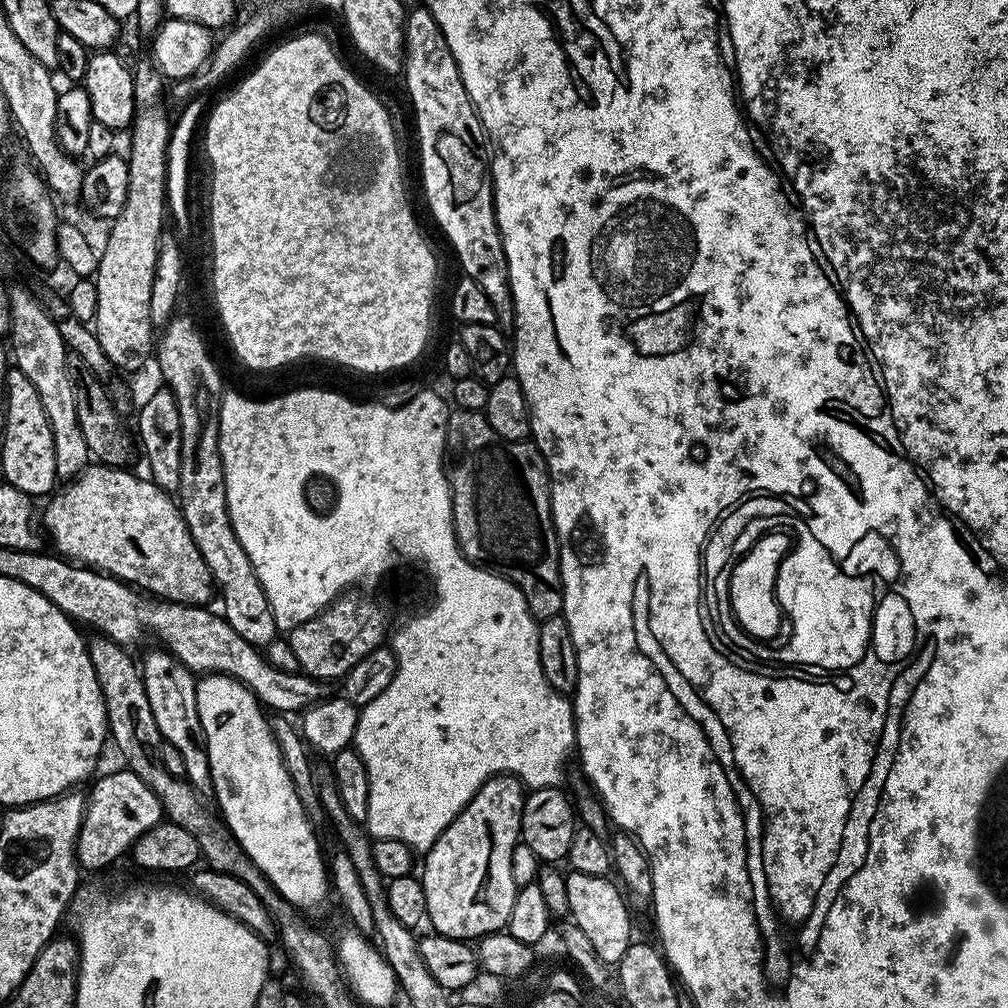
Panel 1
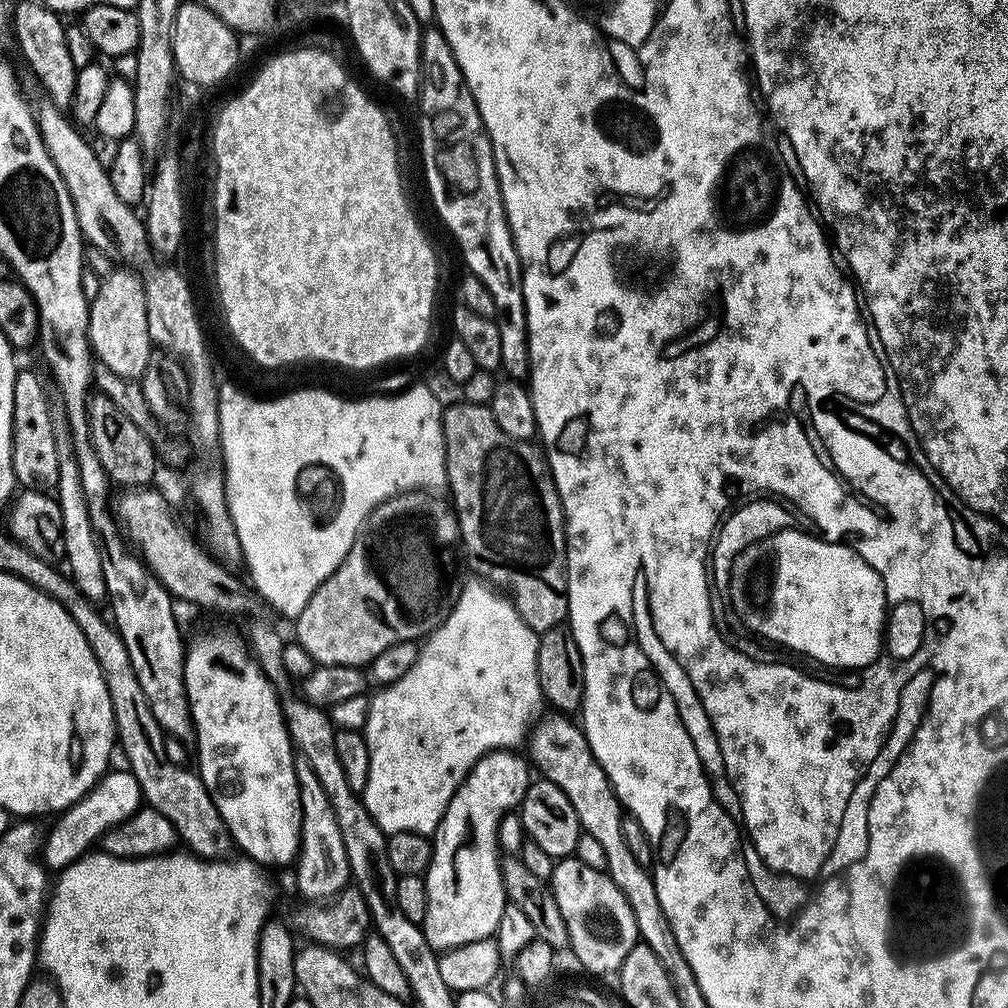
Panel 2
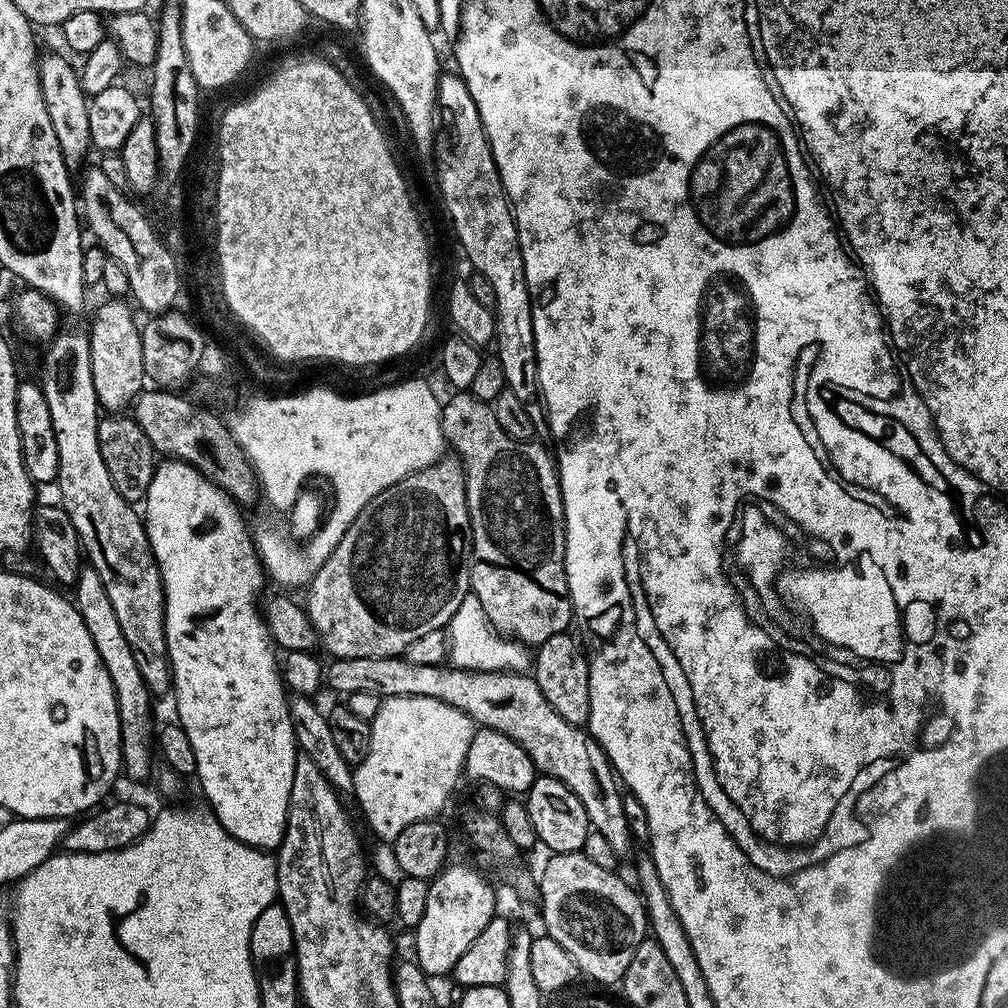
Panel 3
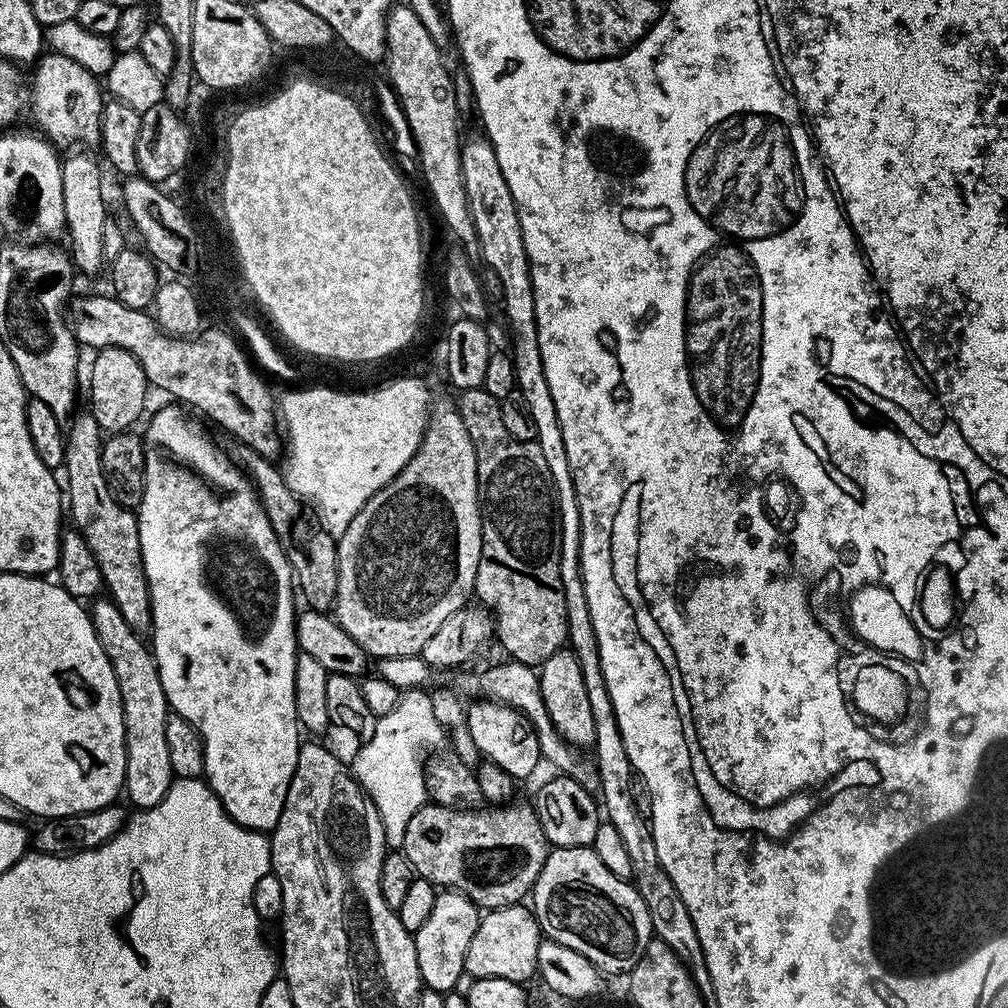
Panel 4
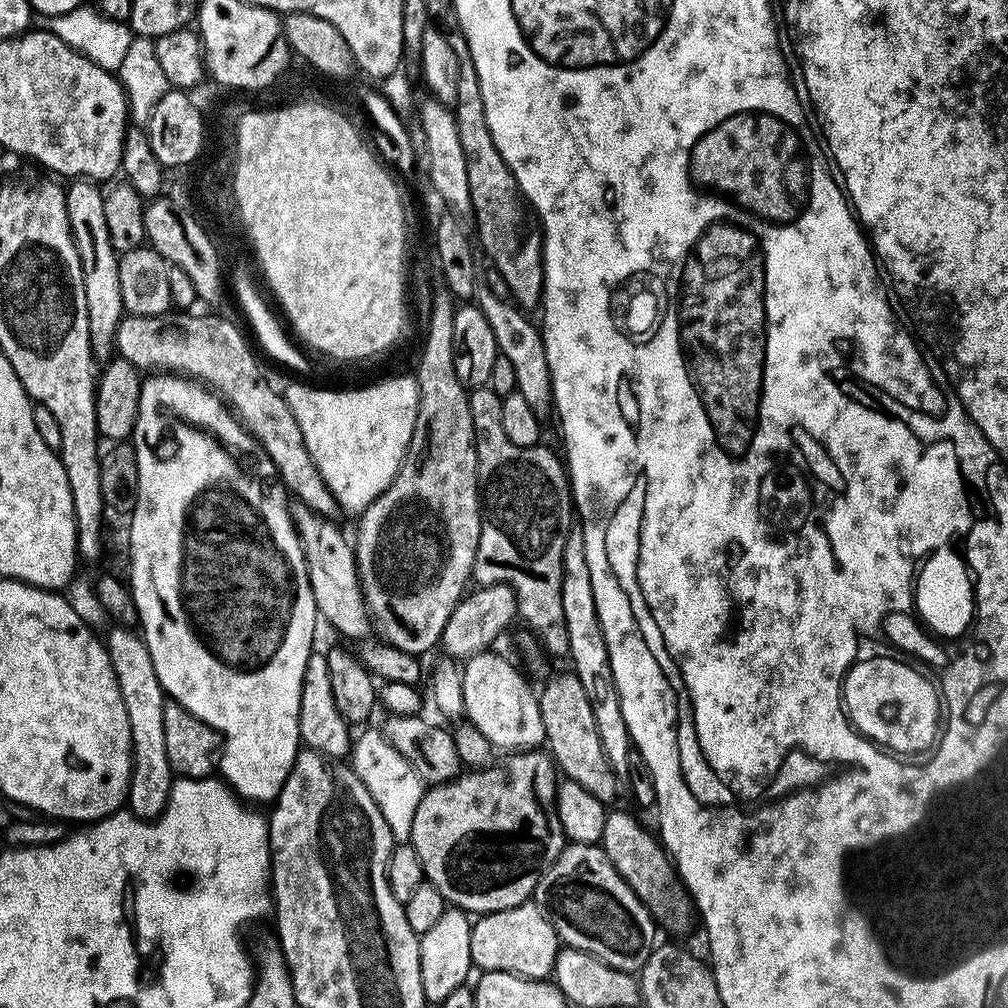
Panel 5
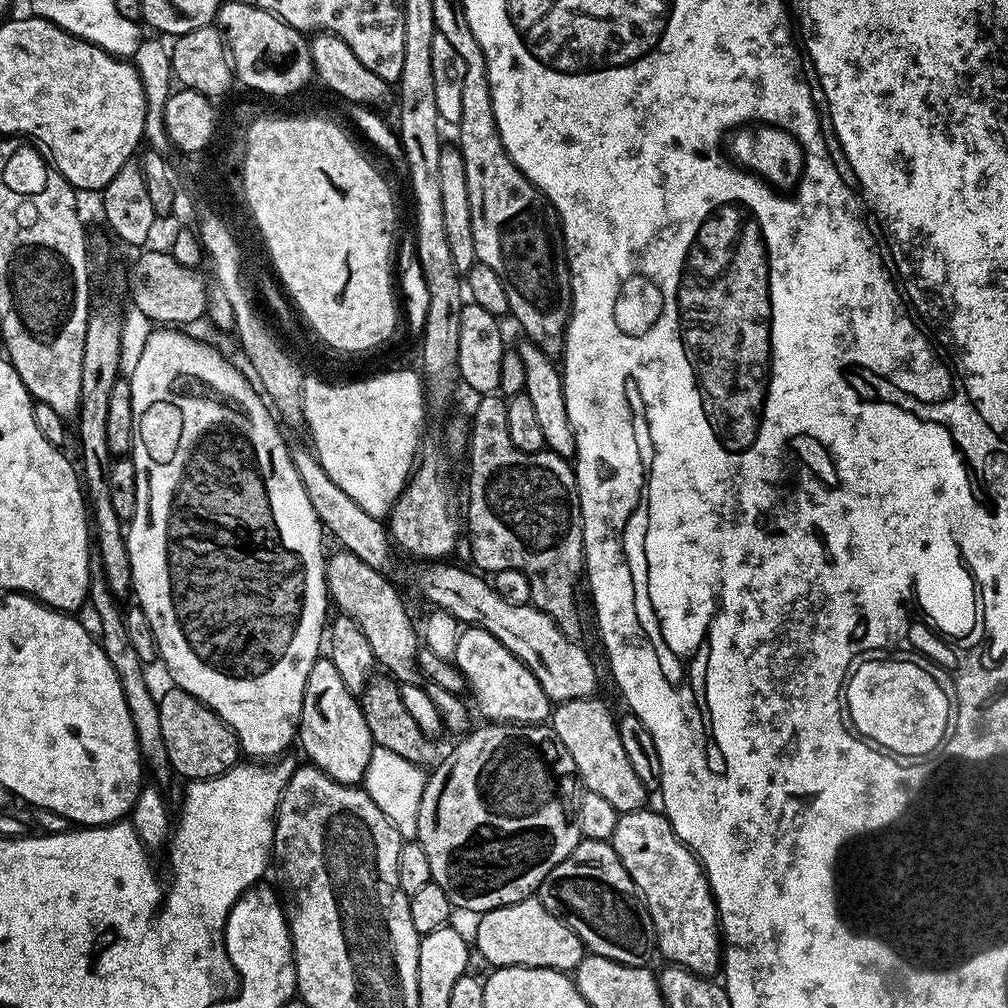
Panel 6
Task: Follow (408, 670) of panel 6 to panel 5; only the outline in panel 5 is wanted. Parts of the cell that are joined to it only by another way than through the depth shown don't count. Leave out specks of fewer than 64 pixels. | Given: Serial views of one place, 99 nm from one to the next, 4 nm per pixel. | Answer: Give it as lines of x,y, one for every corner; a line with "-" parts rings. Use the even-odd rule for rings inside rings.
300,501
291,506
291,518
300,536
303,556
306,558
307,574
317,615
324,619
342,635
361,642
371,637
374,626
365,606
364,596
360,593
360,577
356,568
355,547
340,532
329,517
318,515

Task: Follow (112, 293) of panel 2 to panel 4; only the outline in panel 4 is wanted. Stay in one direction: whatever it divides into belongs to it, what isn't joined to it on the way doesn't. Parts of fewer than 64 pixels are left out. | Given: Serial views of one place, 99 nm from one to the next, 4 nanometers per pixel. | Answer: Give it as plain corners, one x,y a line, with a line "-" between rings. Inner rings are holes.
101,348
93,356
96,357
88,376
88,392
92,395
90,414
98,422
101,433
115,434
135,429
150,393
148,379
138,358
121,348

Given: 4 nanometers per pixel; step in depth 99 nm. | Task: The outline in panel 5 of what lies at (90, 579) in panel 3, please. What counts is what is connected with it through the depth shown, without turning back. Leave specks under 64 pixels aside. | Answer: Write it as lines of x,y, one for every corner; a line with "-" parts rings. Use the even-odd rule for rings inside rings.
112,626
106,635
106,647
130,722
132,773
126,808
139,820
153,821
164,812
174,779
170,758
166,758
166,721
162,718
166,703
164,687
158,682
158,674
154,674
154,658
150,658
150,650
139,631

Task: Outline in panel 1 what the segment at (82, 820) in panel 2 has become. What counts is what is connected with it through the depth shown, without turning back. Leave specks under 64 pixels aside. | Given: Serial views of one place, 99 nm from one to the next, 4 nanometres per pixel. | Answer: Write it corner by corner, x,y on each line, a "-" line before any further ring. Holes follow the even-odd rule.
127,770
108,772
86,796
84,825
80,827
80,839
76,841
76,855
81,869
96,872
108,868
115,860
131,853
134,842
146,834
155,824
165,819
164,810
154,790
138,778
138,774

